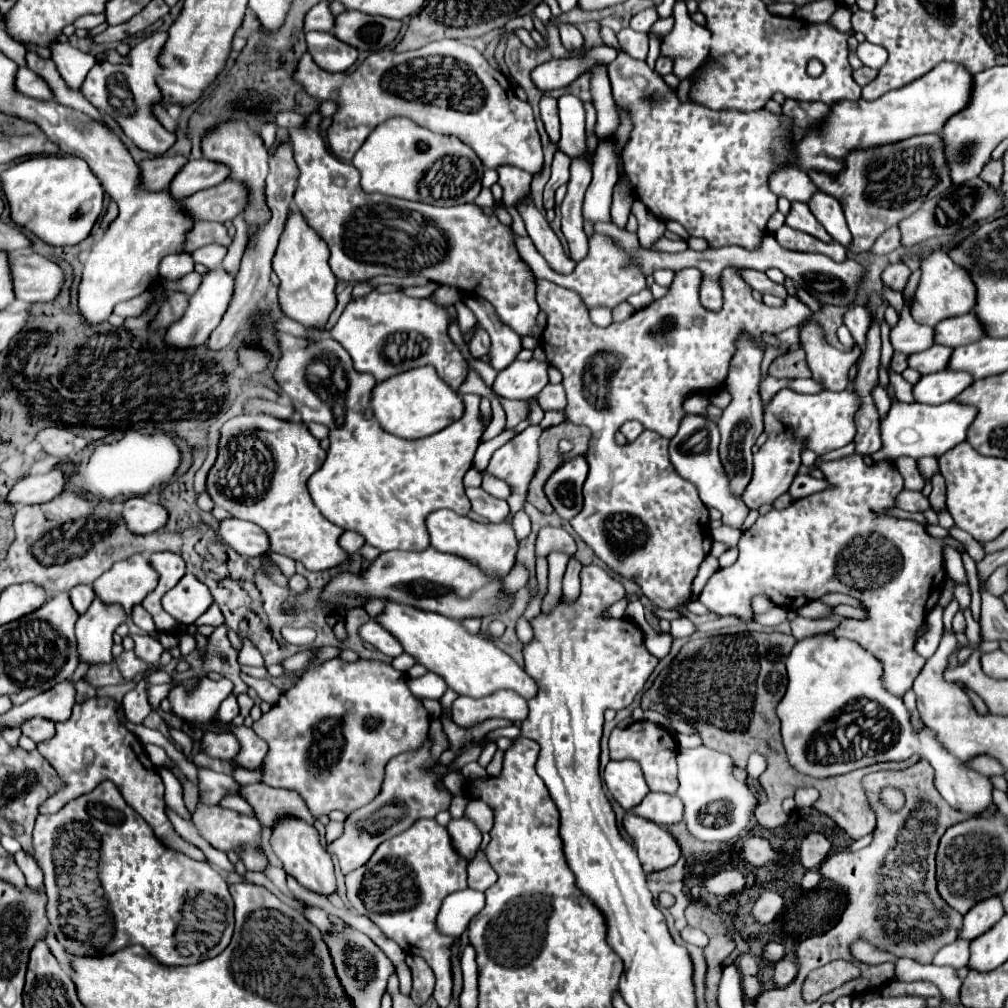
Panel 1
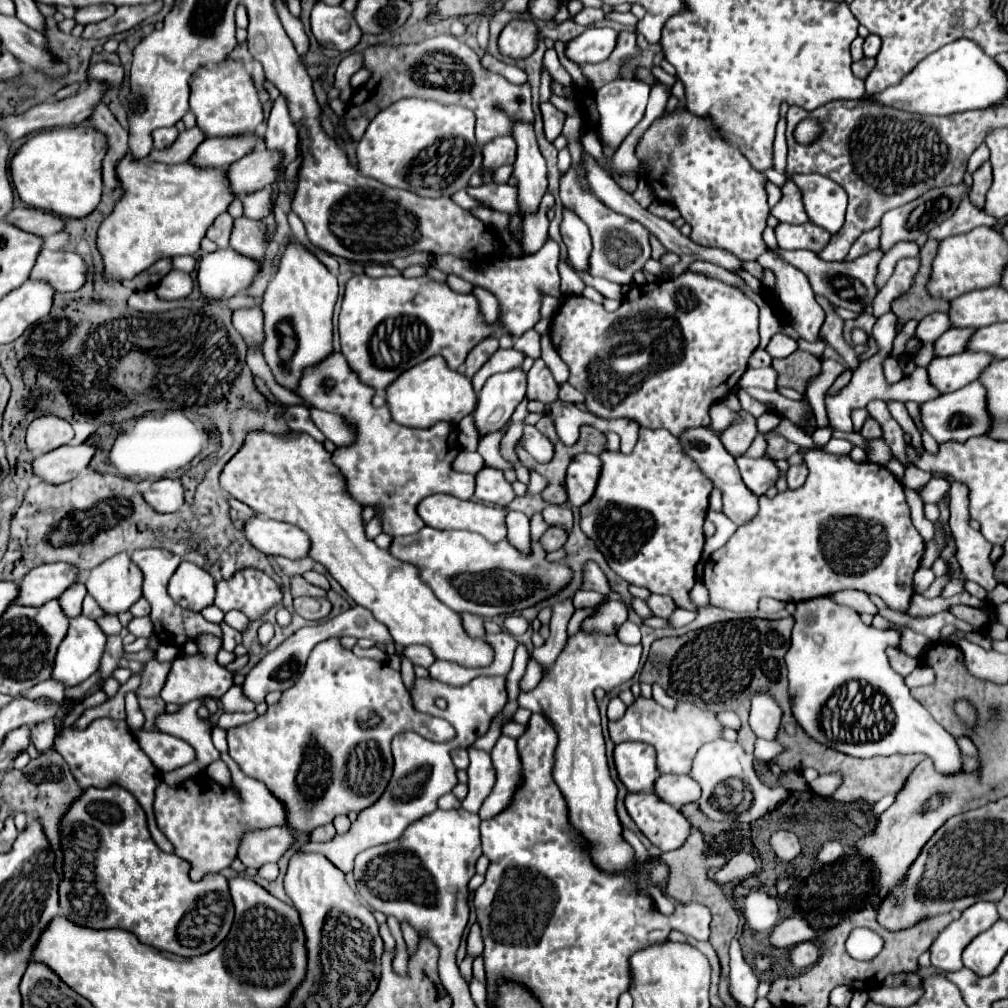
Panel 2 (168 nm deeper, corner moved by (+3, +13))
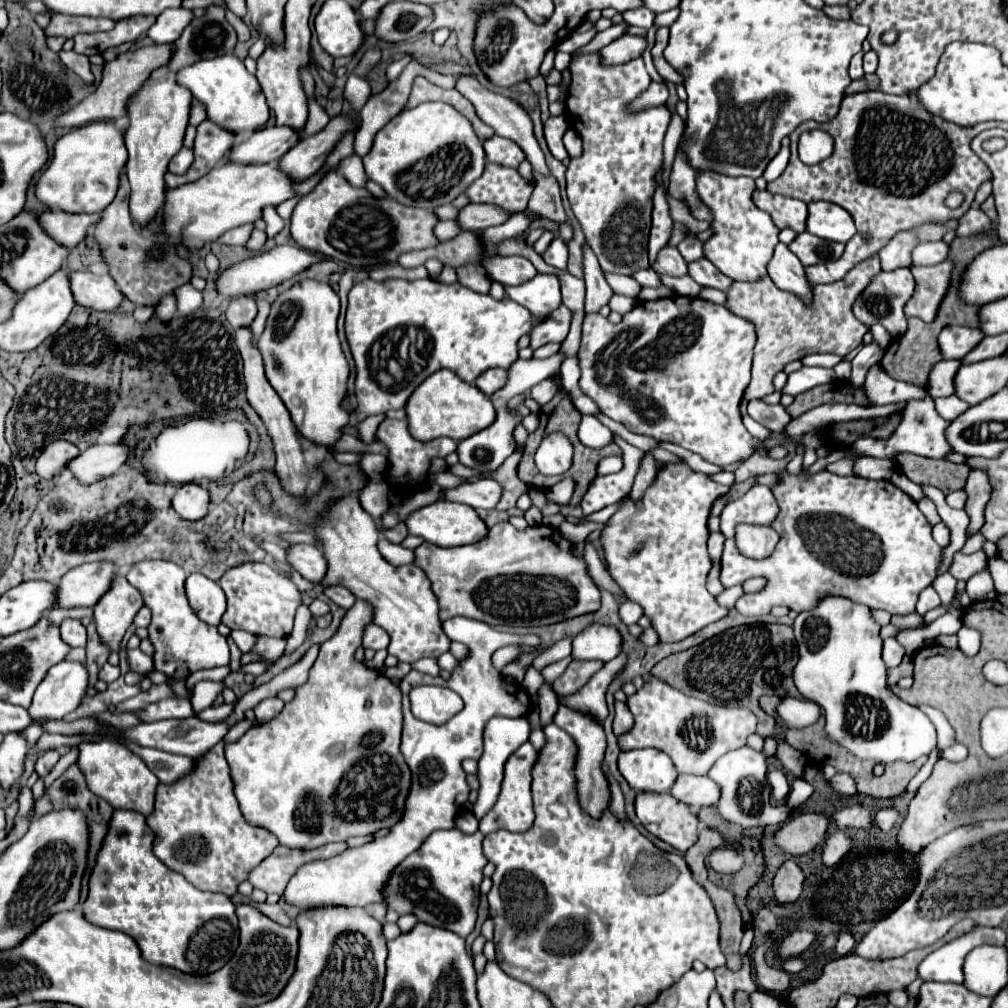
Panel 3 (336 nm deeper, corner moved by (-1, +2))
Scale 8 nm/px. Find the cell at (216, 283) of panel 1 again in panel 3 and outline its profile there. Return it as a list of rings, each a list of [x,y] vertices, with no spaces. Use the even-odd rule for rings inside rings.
[[[279,245],[279,247],[273,247],[271,251],[253,255],[249,259],[243,259],[243,261],[227,267],[225,271],[221,271],[217,275],[215,287],[217,287],[217,293],[231,297],[231,299],[239,297],[239,295],[255,295],[259,291],[265,291],[269,287],[279,285],[281,281],[285,281],[289,277],[295,277],[297,273],[301,273],[303,269],[307,269],[315,261],[319,261],[319,257],[315,257],[313,253],[309,253],[305,249],[291,247],[291,245]]]

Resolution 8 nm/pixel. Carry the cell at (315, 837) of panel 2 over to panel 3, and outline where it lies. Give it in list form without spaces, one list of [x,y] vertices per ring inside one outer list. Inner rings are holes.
[[[329,843],[329,845],[317,847],[317,849],[309,849],[309,851],[299,851],[299,849],[289,849],[289,847],[277,845],[275,851],[251,871],[249,881],[253,887],[263,889],[265,893],[281,895],[299,865],[315,861],[315,859],[333,857],[345,849],[347,849],[347,843],[339,843],[339,845]]]

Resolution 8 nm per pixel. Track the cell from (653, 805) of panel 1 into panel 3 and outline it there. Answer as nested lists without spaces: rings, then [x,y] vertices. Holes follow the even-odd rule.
[[[681,775],[671,787],[671,795],[681,803],[687,803],[691,811],[699,811],[701,807],[709,807],[719,801],[719,785],[705,775]]]

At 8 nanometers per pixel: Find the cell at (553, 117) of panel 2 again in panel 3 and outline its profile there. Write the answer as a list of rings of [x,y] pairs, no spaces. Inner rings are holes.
[[[559,115],[559,117],[549,117],[545,121],[545,139],[547,139],[547,145],[549,145],[549,151],[553,153],[555,159],[563,161],[567,159],[567,151],[563,147],[563,133],[569,129],[569,123],[567,123],[567,117],[565,115]]]

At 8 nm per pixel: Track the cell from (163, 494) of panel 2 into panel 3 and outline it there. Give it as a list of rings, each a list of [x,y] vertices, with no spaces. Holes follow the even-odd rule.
[[[195,483],[181,485],[171,499],[171,507],[187,521],[201,519],[207,513],[207,505],[209,505],[207,489]]]

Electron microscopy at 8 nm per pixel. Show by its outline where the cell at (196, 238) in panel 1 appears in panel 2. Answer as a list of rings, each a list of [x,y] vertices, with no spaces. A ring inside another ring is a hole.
[[[225,212],[223,216],[215,220],[215,224],[211,224],[211,228],[207,230],[207,238],[215,242],[219,248],[229,248],[229,236],[233,230],[233,222],[235,220]]]

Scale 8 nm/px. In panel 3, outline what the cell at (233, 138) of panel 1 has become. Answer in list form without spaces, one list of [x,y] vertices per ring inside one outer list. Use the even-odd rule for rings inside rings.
[[[221,55],[215,59],[203,59],[177,73],[181,85],[189,87],[193,97],[205,107],[207,119],[219,123],[219,127],[239,135],[243,131],[257,131],[269,121],[269,107],[257,79],[247,73],[243,61],[235,55]]]

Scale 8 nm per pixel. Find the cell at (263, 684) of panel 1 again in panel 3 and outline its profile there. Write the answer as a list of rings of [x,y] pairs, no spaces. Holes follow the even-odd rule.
[[[141,561],[141,563],[135,563],[131,567],[131,571],[127,573],[127,581],[139,589],[139,593],[143,595],[143,601],[145,605],[153,611],[153,621],[149,625],[149,639],[155,647],[155,655],[153,655],[153,661],[155,661],[155,669],[157,671],[163,671],[169,679],[185,679],[189,677],[191,673],[199,671],[199,669],[211,669],[211,667],[221,667],[221,665],[229,665],[229,645],[225,641],[223,635],[217,633],[217,627],[211,627],[207,623],[203,623],[189,607],[187,603],[187,597],[185,597],[185,577],[187,573],[171,563],[171,561]]]

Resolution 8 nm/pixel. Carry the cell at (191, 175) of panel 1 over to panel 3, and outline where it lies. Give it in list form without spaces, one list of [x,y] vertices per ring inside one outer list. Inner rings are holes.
[[[263,127],[255,131],[247,141],[235,143],[229,151],[229,161],[239,165],[265,165],[279,161],[289,147],[297,143],[295,131],[289,127]]]

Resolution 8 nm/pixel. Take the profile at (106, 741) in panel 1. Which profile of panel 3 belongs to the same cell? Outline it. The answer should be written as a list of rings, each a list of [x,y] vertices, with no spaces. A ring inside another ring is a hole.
[[[113,743],[79,745],[77,765],[85,775],[87,787],[95,795],[99,795],[101,799],[107,799],[107,803],[111,803],[111,807],[115,807],[115,809],[133,809],[133,811],[139,811],[147,817],[151,815],[155,789],[159,785],[159,779],[129,749],[125,749],[123,745],[113,745]]]

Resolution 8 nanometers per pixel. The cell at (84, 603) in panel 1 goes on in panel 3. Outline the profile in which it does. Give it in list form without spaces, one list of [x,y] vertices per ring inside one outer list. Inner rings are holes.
[[[63,619],[61,623],[61,637],[71,647],[85,647],[87,631],[79,619]]]

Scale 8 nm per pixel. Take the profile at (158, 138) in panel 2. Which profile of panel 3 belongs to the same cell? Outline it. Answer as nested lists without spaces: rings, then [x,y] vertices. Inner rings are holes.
[[[183,147],[183,149],[171,159],[171,163],[169,163],[169,171],[181,175],[181,173],[187,171],[187,167],[191,165],[191,161],[193,161],[193,151],[187,149],[187,147]]]

